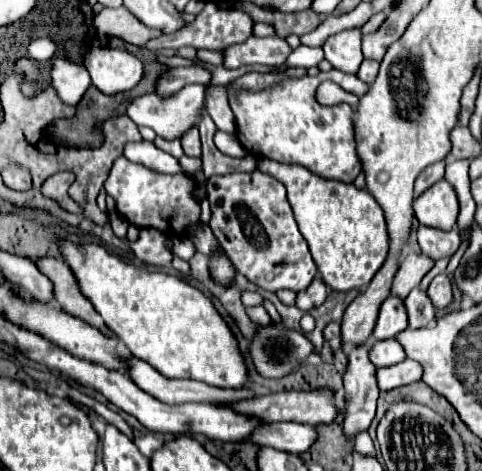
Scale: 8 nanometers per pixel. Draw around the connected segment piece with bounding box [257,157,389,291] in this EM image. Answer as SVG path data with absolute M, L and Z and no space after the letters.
M257 157L257 171L259 169L287 187L287 199L293 207L295 221L309 243L313 261L325 285L333 291L349 291L369 285L389 255L389 231L383 209L373 195L357 189L353 183L345 185L335 179L313 175L301 165L283 165L273 159Z

